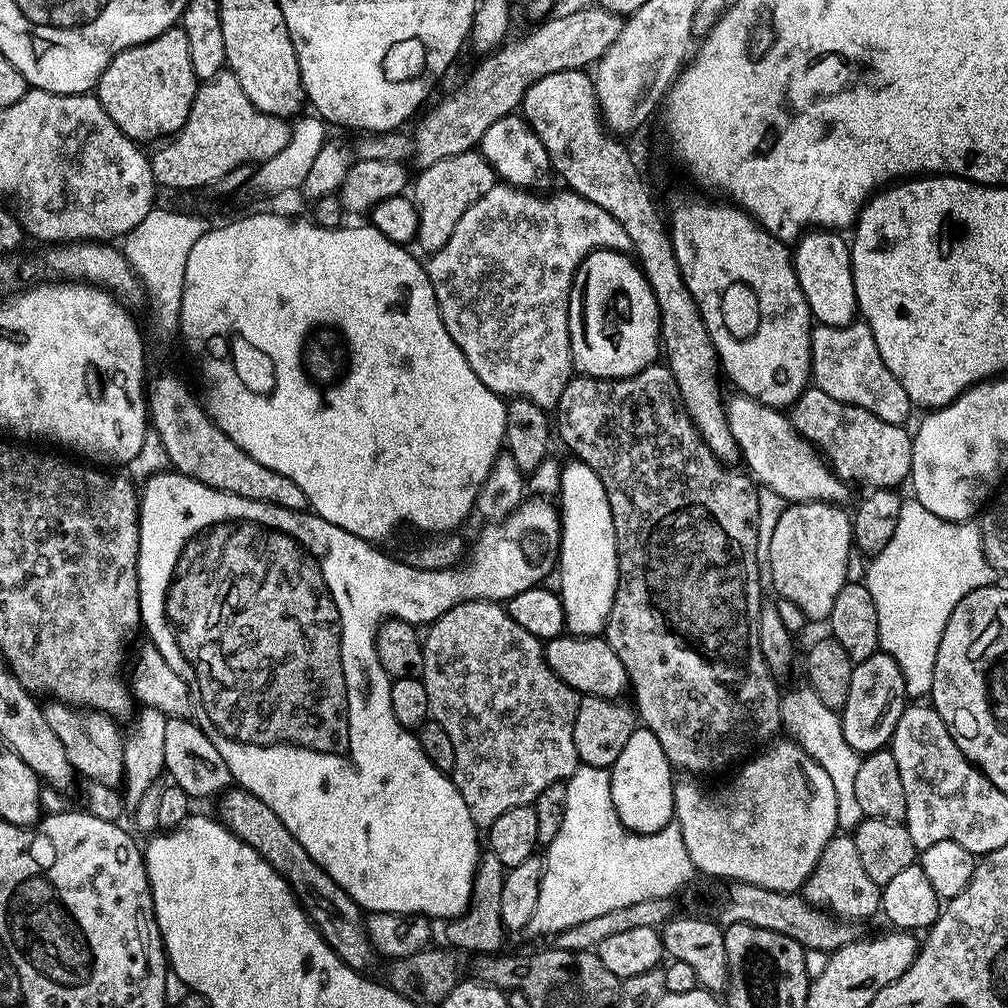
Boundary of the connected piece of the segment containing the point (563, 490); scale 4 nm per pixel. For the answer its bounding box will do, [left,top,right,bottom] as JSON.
[558,459,620,636]

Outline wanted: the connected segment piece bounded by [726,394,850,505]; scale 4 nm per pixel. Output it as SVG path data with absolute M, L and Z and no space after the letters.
M736 394L733 397L733 400L729 399L726 404L730 434L734 434L734 442L740 447L743 463L748 463L749 469L747 468L747 471L763 487L769 488L774 494L778 494L786 502L826 500L839 505L845 503L844 499L847 498L848 491L850 491L849 485L828 467L824 457L808 441L803 440L799 436L791 419L781 409L771 408L743 394Z

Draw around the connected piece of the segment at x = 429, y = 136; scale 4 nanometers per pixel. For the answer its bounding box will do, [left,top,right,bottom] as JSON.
[412,6,625,170]

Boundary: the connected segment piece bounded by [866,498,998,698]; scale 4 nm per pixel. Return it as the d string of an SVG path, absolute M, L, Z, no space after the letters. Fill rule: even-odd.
M908 498L901 503L900 513L898 514L898 526L894 526L894 538L890 538L890 542L886 542L884 549L878 555L871 557L868 568L868 577L866 583L870 590L870 598L874 598L874 606L878 610L878 634L880 635L880 648L887 652L891 658L895 671L900 671L900 676L904 679L904 692L908 698L924 698L929 695L934 686L934 666L938 658L938 646L942 642L942 634L946 630L946 622L950 622L950 614L954 614L954 606L958 606L958 602L962 602L962 598L966 598L966 594L970 594L979 588L987 588L988 585L997 583L998 574L990 566L990 562L986 562L986 554L982 550L982 542L980 541L980 530L975 523L957 522L954 520L943 520L934 514L930 514L930 510L926 510L926 506L922 506L914 498Z

